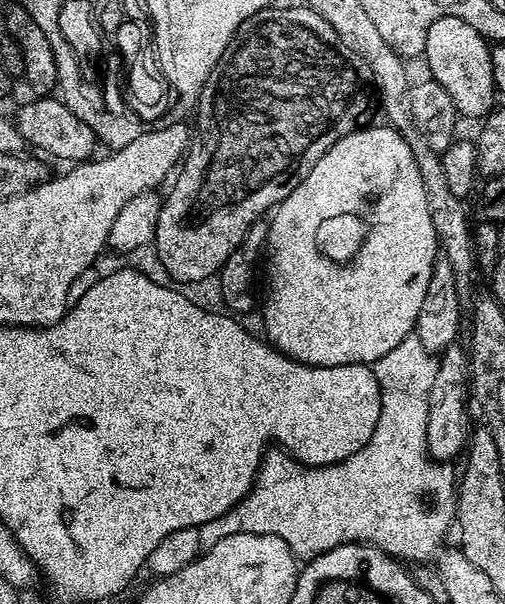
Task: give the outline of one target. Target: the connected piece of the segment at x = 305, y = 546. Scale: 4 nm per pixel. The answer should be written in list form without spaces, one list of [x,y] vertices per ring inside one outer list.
[[[411,333],[396,345],[396,349],[391,349],[389,353],[384,353],[376,364],[376,374],[378,377],[378,424],[372,433],[372,437],[352,457],[348,457],[343,463],[330,463],[327,467],[308,467],[298,462],[292,455],[286,454],[281,449],[267,450],[262,456],[262,463],[258,466],[258,474],[254,476],[254,483],[250,491],[243,499],[236,504],[228,513],[216,517],[212,521],[205,523],[203,527],[198,528],[200,533],[200,545],[203,549],[216,545],[216,541],[224,541],[224,537],[232,537],[236,533],[254,533],[256,535],[271,535],[280,537],[292,549],[292,553],[299,560],[309,561],[315,559],[317,555],[328,553],[345,543],[364,543],[372,547],[377,547],[380,551],[385,551],[387,555],[402,561],[406,559],[418,559],[414,561],[430,561],[437,556],[438,552],[443,550],[447,542],[446,534],[452,531],[452,524],[456,519],[456,471],[453,466],[445,462],[430,458],[426,448],[426,426],[428,425],[428,393],[432,393],[432,381],[436,381],[438,372],[438,359],[435,352],[429,351],[420,343],[417,335]]]

